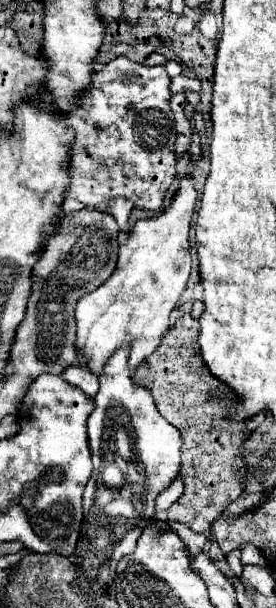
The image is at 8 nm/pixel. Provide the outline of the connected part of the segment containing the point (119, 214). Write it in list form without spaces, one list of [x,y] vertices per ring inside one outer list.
[[[128,199],[110,201],[108,203],[108,211],[116,217],[120,229],[126,229],[128,227],[128,217],[130,217],[130,211],[132,211],[132,203],[128,203]]]

